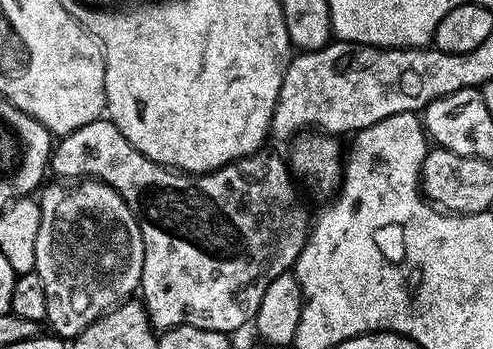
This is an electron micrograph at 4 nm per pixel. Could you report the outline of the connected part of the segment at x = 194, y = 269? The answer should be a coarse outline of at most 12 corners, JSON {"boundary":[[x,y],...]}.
{"boundary":[[111,119],[55,144],[144,242],[153,328],[233,333],[310,234],[281,156],[205,175]]}

